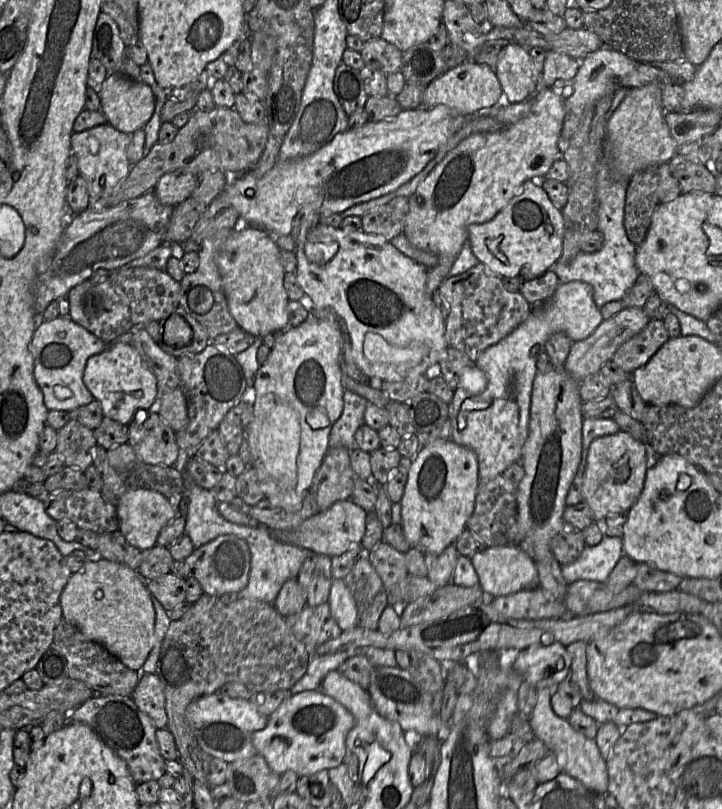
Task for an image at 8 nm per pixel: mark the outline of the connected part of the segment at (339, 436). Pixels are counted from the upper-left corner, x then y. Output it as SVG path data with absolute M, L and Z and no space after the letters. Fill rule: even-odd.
M345 389L343 411L333 424L329 435L329 449L344 447L355 449L355 434L364 425L364 414L368 401L358 394Z

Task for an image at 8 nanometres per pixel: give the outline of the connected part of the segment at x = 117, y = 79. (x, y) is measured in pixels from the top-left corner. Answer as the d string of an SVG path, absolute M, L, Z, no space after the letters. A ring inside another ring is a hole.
M121 74L108 75L98 95L108 124L130 135L143 129L155 111L151 87Z

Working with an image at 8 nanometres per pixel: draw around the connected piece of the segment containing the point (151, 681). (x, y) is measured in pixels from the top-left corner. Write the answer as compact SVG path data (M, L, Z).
M141 672L131 697L137 707L146 713L157 729L165 729L168 718L165 709L164 687L158 676Z

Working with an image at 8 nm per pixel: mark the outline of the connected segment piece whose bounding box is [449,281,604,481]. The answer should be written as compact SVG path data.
M582 281L560 283L545 306L533 306L529 317L512 333L480 353L475 365L485 375L484 388L478 393L472 393L458 387L449 404L451 440L476 453L480 481L496 478L521 458L529 433L537 355L544 349L548 338L554 333L563 332L573 342L577 342L590 336L603 321L594 303L591 285Z

